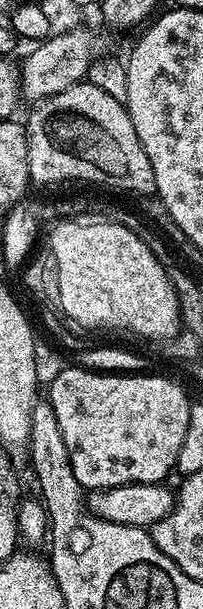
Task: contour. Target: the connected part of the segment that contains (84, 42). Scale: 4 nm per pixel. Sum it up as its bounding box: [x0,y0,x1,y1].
[19,29,104,103]

